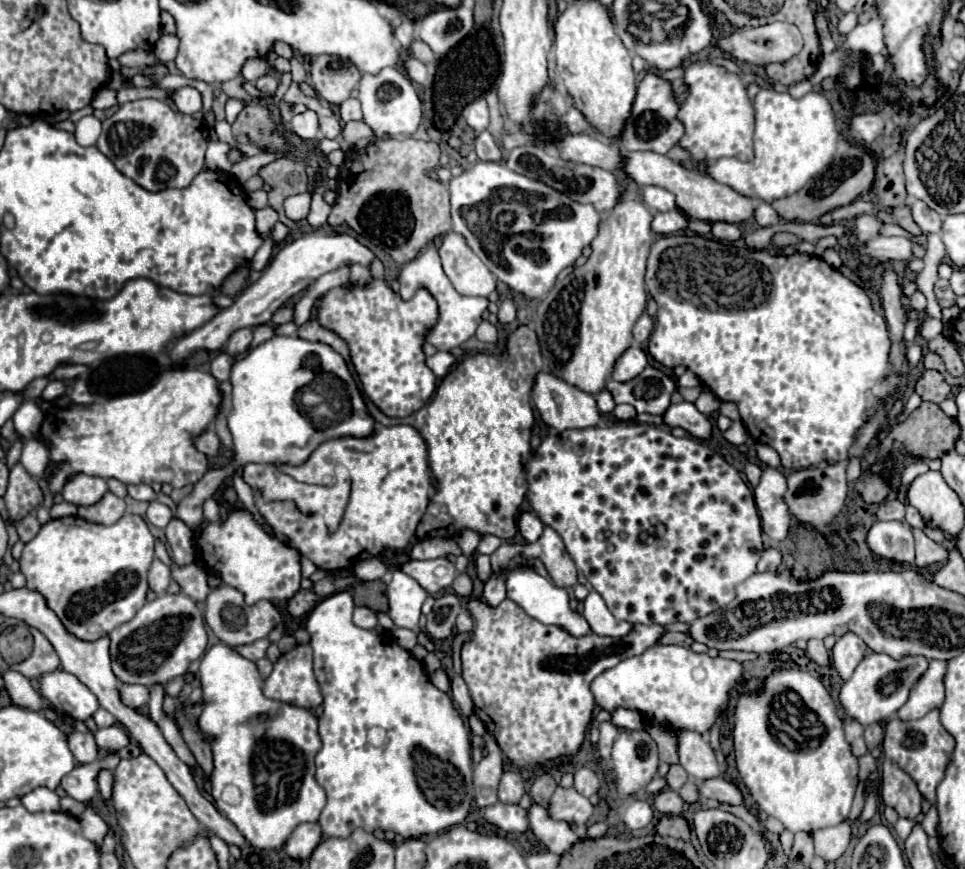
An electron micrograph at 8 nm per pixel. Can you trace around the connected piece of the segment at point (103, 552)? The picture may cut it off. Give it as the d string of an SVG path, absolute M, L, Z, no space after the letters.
M124 515L114 525L96 525L80 517L62 517L42 525L40 533L24 545L20 571L28 579L28 589L36 589L46 597L48 607L60 617L60 621L72 635L94 641L132 619L136 611L146 603L146 573L152 559L154 535L140 515Z

